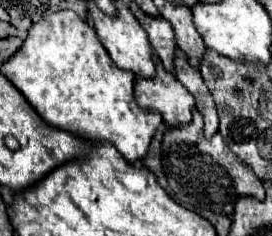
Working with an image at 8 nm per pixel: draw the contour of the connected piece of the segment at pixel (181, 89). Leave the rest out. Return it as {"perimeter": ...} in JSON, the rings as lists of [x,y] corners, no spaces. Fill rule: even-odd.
{"perimeter":[[[155,58],[155,62],[157,62],[157,76],[151,80],[137,78],[135,82],[137,104],[143,110],[159,112],[169,128],[189,124],[195,98],[173,74],[169,74],[161,66],[159,58]]]}

